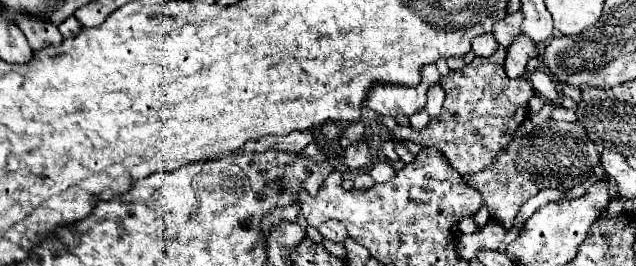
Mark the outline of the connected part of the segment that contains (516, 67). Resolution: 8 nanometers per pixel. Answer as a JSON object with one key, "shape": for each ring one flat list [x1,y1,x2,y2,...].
{"shape":[[520,34,510,46,508,46,508,54,506,54,506,74,510,78,522,78,524,70,526,70,526,62,530,58,538,56,538,46,532,38,528,38,526,34]]}

